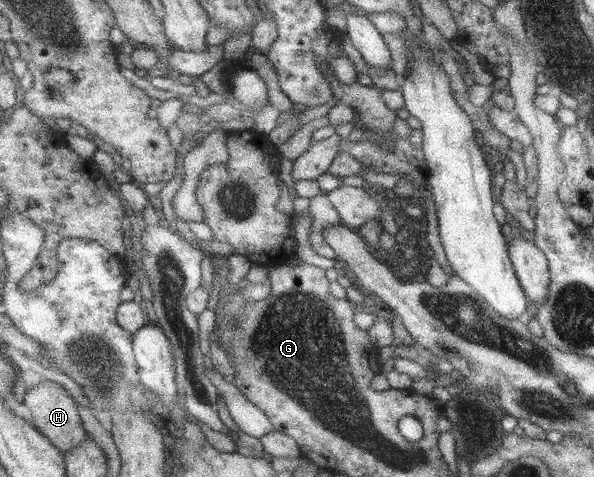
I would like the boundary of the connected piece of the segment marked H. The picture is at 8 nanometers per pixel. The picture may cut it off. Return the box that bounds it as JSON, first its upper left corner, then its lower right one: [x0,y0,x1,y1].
[24,380,88,455]

